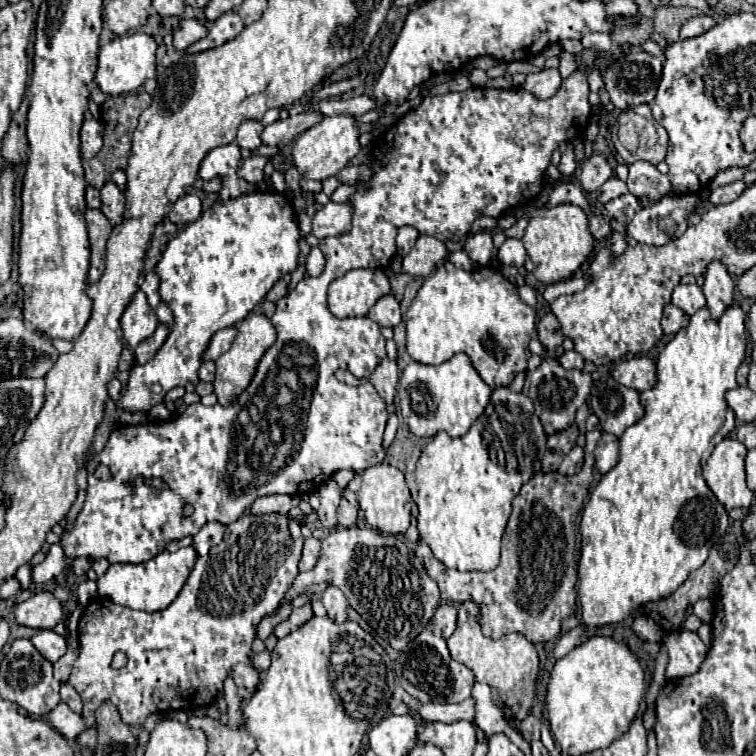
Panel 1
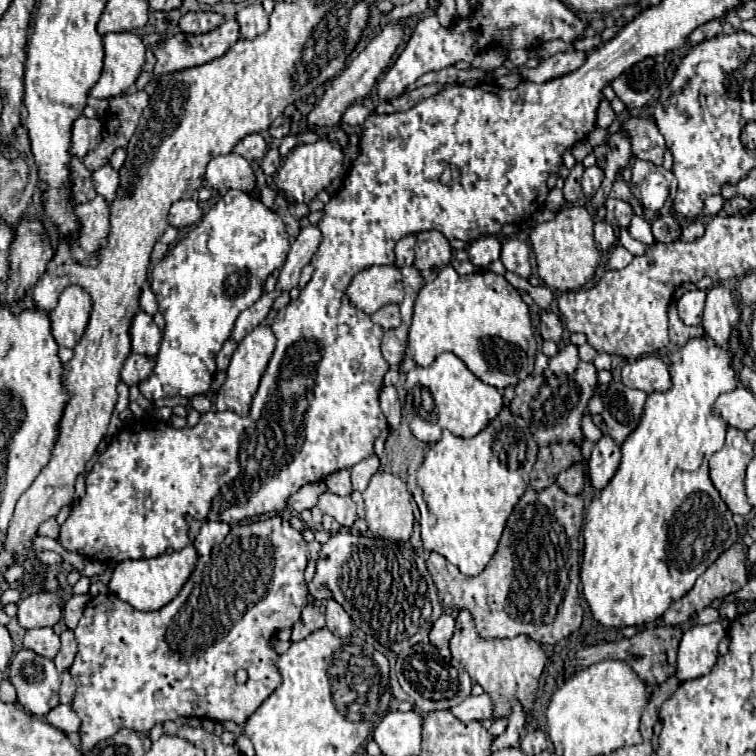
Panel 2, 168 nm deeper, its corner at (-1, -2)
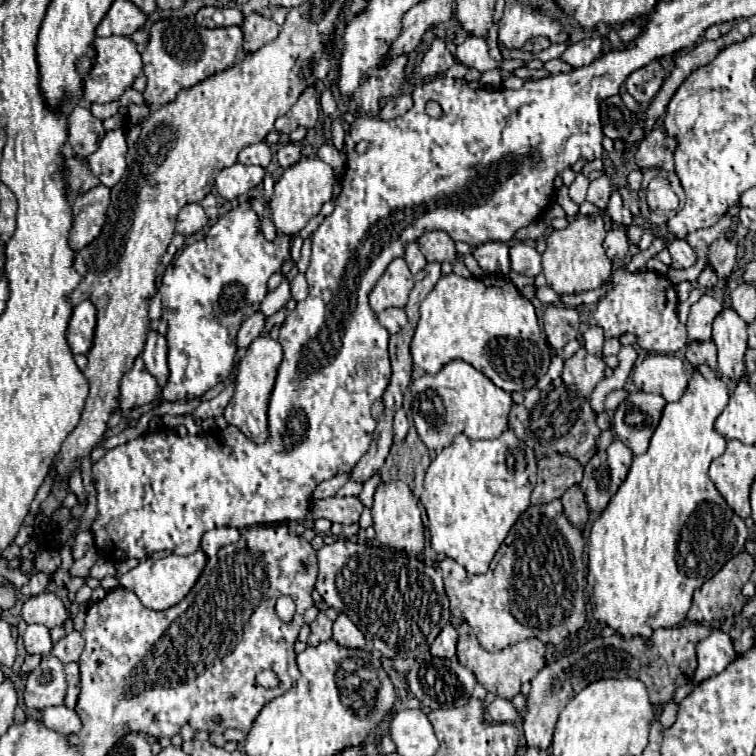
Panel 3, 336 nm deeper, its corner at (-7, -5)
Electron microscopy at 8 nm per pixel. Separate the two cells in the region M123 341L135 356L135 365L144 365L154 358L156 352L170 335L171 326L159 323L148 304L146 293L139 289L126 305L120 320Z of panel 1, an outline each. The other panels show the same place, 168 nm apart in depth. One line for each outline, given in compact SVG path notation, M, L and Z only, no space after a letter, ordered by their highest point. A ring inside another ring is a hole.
M139 289L126 305L120 320L124 344L130 349L136 348L140 342L152 337L158 323L155 309L148 304L146 293Z
M158 323L152 337L146 338L136 348L132 349L132 353L135 356L135 365L144 365L145 362L154 358L156 352L160 350L160 347L170 335L170 329L171 326L168 326L168 324Z

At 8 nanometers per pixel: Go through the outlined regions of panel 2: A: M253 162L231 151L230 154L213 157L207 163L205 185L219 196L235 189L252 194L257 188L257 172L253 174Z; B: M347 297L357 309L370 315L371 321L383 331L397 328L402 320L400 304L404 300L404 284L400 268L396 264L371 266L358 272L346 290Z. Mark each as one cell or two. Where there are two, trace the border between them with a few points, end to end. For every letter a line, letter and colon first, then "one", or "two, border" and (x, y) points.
A: one
B: two, border (399, 305), (388, 303), (370, 315)

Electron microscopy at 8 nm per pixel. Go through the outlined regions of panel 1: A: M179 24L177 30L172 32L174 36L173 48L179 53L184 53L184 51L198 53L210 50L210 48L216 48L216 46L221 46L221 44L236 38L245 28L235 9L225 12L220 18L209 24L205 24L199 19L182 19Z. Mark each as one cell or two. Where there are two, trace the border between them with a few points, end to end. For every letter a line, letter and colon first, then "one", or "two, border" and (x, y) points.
A: two, border (207, 24), (205, 34), (193, 43), (188, 50)

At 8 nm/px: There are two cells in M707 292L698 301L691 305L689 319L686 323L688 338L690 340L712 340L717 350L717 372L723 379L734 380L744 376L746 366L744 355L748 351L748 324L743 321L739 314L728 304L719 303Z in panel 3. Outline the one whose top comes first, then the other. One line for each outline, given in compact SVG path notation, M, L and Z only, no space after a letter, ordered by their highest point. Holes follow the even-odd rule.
M707 292L691 305L686 323L690 340L712 340L712 323L723 310L725 303L719 303Z
M725 304L719 315L712 323L712 341L717 350L717 372L723 379L734 380L744 376L746 366L744 365L744 355L748 351L748 324L743 321L739 314L728 304Z

